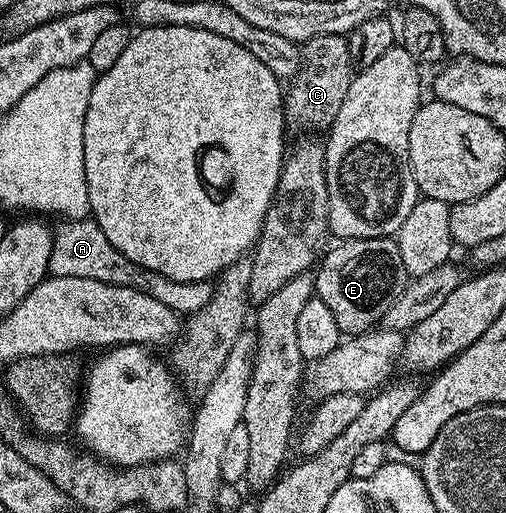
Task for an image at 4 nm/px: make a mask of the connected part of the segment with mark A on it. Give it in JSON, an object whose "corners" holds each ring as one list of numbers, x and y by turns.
{"corners":[[66,219,61,223,63,225,59,229,55,228,52,233,54,242,50,255,50,273,53,276,96,279,100,283,132,287,136,291,152,295,152,299,160,299,164,307,179,315,198,313,214,294,214,286,210,281,168,279,156,271,148,271,132,263,132,259,120,255,120,251,116,251,116,247,108,243,108,235,104,235,104,231,100,231,100,227,92,219]]}

